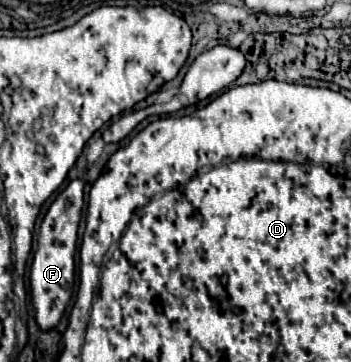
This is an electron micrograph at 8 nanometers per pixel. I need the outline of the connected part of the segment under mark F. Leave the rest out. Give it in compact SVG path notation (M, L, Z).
M74 179L54 199L38 231L38 249L34 253L34 263L30 269L30 291L32 291L32 305L36 311L36 323L42 331L50 331L60 323L72 295L74 253L78 243L78 225L82 217L82 207L84 207L84 183L80 179Z

